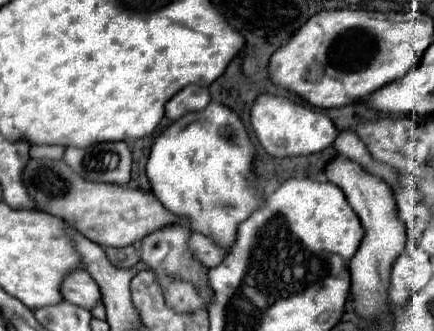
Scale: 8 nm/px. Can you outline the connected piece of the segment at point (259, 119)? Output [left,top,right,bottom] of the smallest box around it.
[251,96,337,156]

